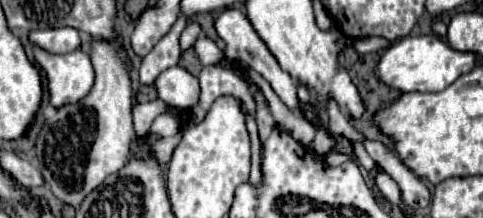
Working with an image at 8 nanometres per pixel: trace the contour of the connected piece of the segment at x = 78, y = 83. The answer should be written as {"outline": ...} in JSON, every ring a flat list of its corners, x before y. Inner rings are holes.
{"outline":[[34,46,34,58,46,72,52,106,60,108,64,104,74,104,92,88,94,68,90,64,90,56,82,50,50,54,44,48]]}

